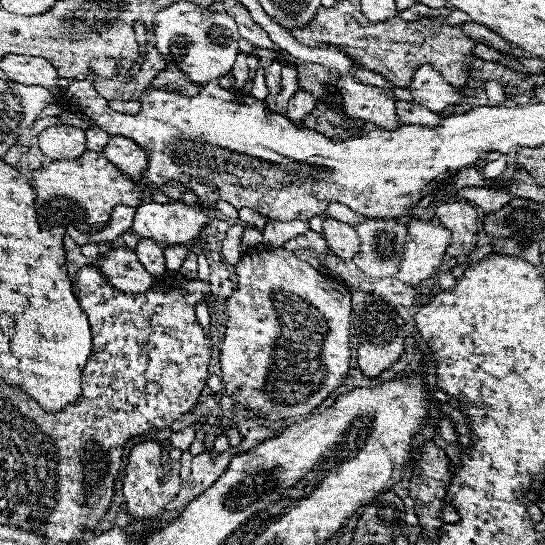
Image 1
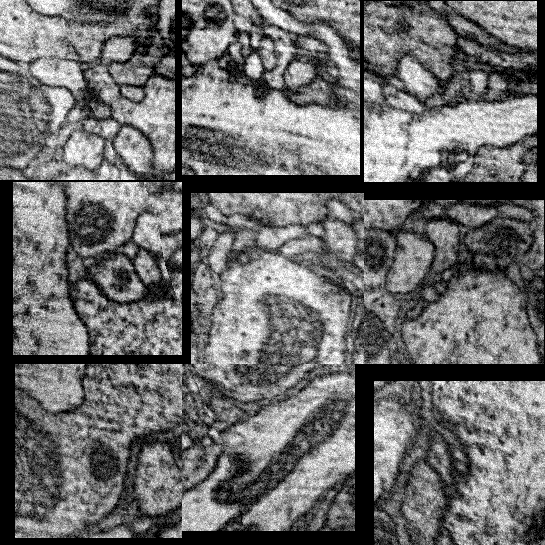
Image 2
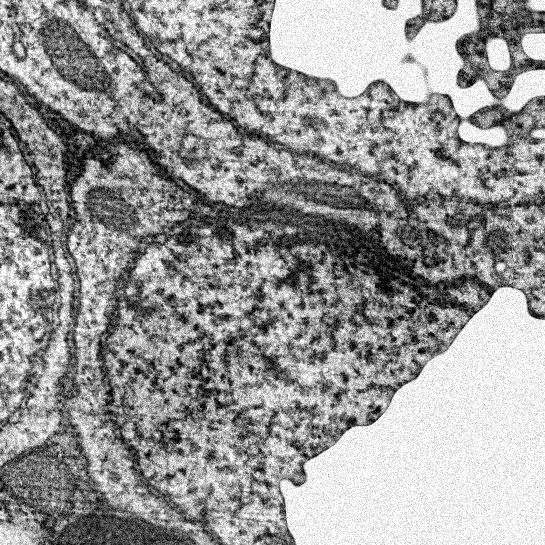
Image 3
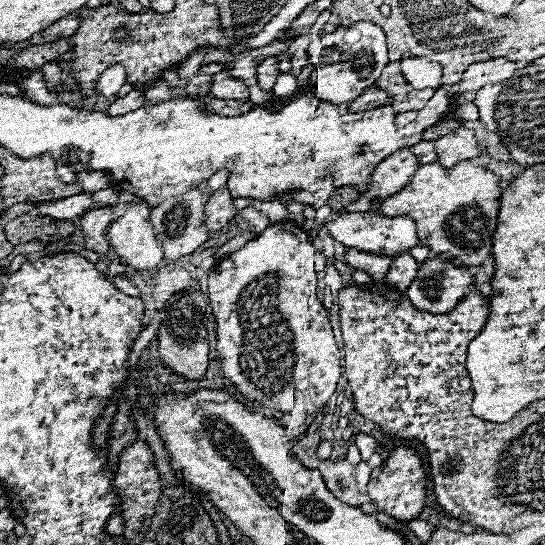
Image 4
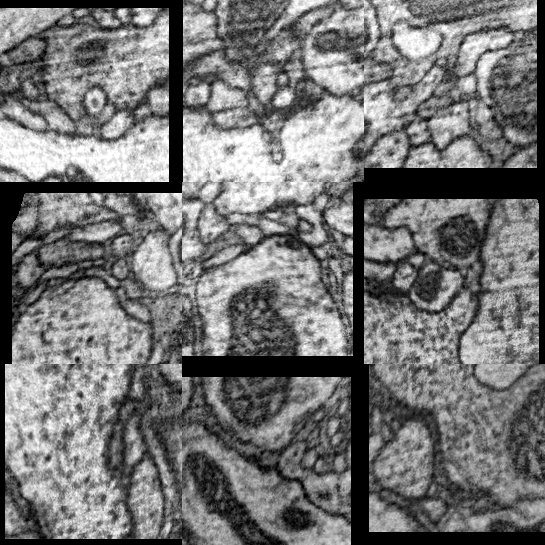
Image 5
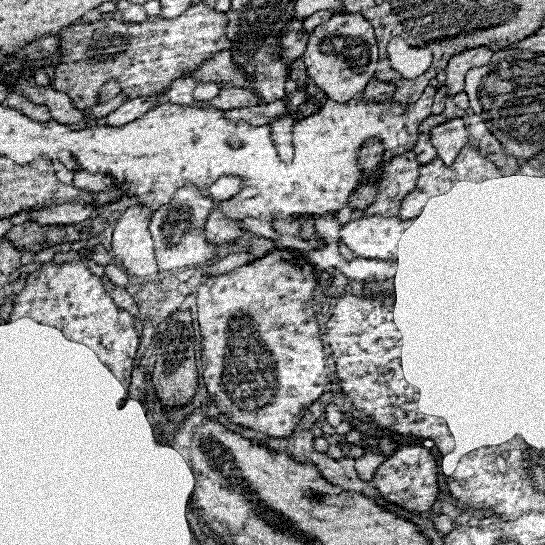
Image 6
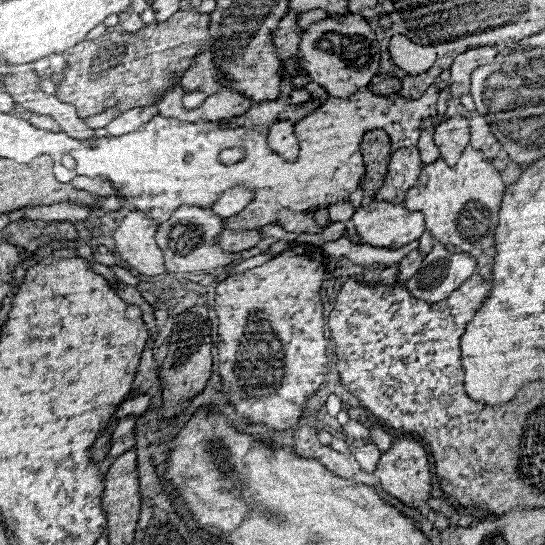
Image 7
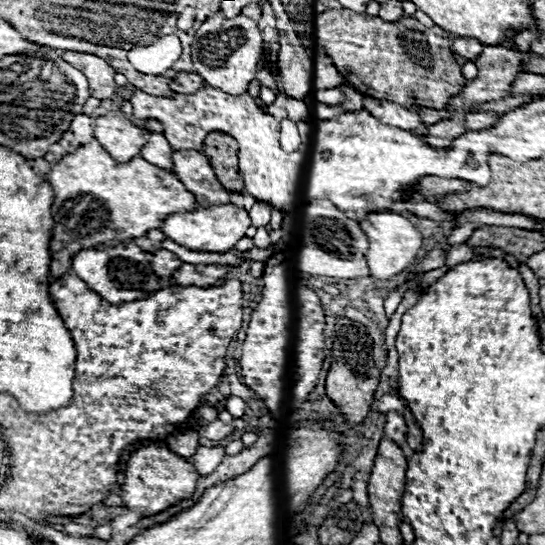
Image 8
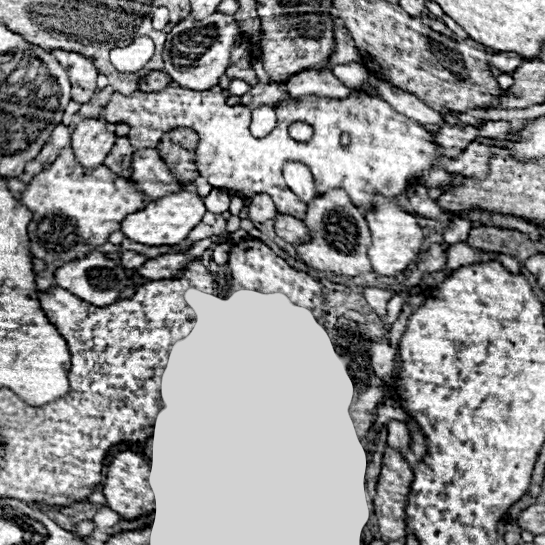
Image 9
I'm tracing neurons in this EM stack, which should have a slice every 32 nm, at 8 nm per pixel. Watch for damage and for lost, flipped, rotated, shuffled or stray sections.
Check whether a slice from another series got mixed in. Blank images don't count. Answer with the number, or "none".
3

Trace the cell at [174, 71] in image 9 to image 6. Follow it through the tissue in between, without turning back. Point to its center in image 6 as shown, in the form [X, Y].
[340, 58]

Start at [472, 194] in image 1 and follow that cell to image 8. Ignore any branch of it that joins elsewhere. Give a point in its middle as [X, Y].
[483, 219]

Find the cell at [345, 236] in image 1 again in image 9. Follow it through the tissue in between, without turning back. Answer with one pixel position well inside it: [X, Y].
[290, 229]

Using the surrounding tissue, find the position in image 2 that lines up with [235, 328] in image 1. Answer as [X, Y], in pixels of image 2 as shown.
[218, 334]

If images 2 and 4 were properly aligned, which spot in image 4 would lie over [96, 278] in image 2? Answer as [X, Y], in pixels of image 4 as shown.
[459, 289]

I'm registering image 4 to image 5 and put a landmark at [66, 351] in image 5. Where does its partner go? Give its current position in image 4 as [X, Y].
[57, 318]

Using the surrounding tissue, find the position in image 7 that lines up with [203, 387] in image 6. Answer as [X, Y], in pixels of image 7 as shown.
[216, 371]

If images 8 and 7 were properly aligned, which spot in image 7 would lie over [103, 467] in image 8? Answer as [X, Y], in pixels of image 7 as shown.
[444, 460]

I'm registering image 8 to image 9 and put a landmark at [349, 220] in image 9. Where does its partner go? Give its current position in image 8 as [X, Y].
[338, 225]

